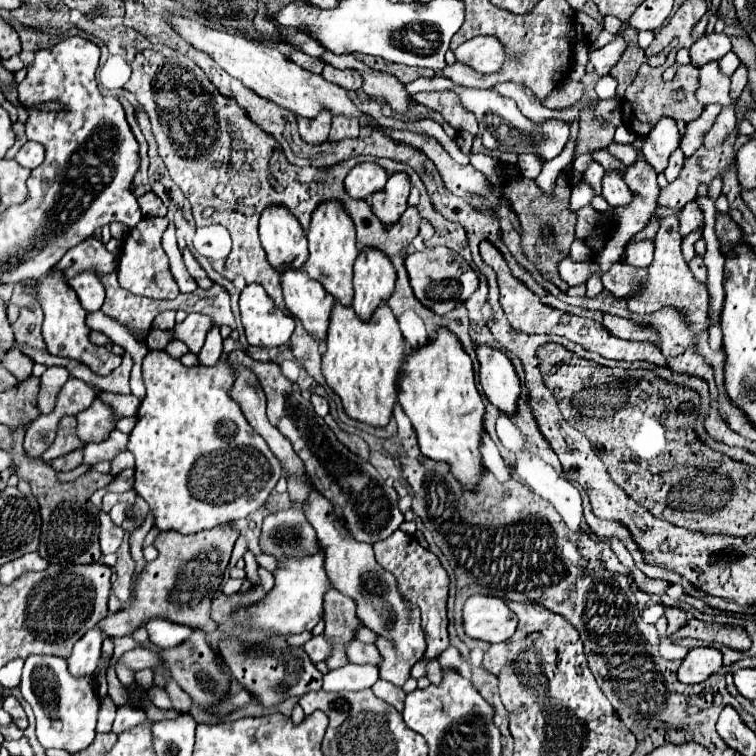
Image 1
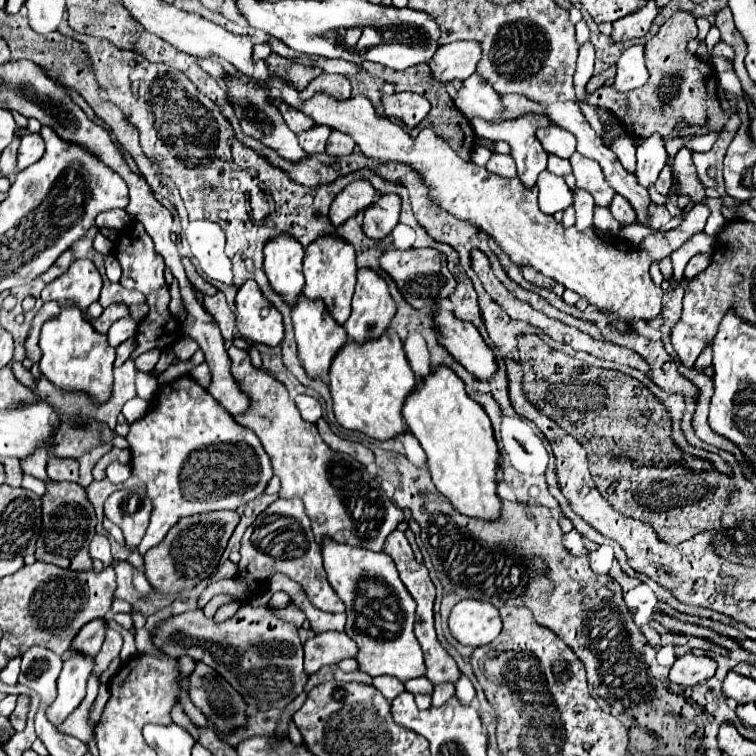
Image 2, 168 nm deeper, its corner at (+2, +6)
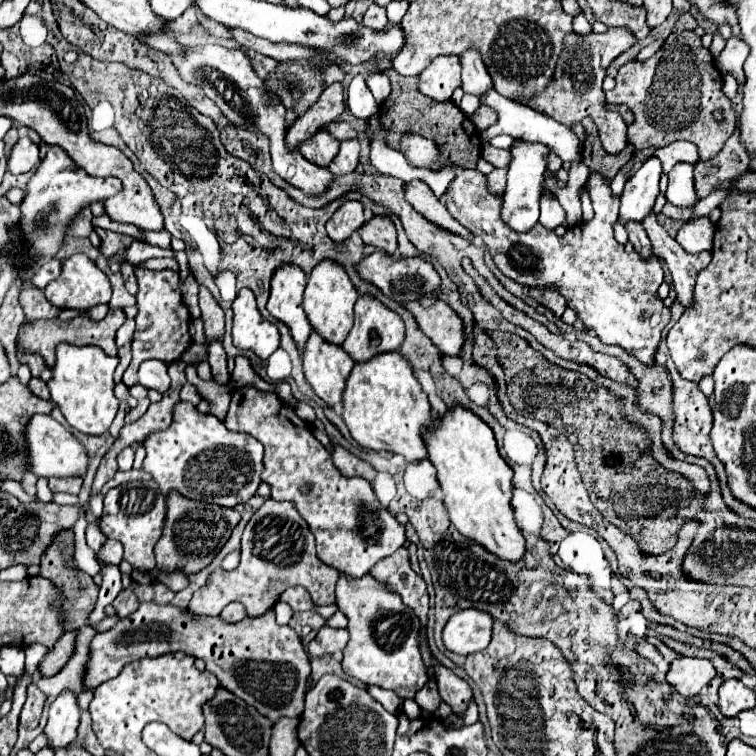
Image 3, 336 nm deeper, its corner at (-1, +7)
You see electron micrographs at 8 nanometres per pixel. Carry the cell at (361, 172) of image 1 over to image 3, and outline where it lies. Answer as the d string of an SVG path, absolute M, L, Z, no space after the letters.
M344 202L326 224L326 232L334 242L344 242L364 224L364 208L360 202Z

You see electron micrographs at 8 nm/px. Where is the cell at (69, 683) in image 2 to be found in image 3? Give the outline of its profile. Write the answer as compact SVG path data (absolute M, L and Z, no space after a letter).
M62 692L50 706L48 724L44 734L52 750L68 748L76 742L76 730L80 724L80 708L76 704L76 694Z

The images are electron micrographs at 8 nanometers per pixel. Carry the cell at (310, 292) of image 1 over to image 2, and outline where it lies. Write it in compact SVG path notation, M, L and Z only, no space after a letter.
M299 295L297 301L291 305L291 315L293 315L293 327L295 327L299 357L301 357L301 363L305 367L305 371L311 377L325 377L327 369L331 365L331 357L335 357L335 353L347 341L347 333L345 333L343 325L339 325L331 317L331 313L323 305L323 301L311 301L305 295Z

